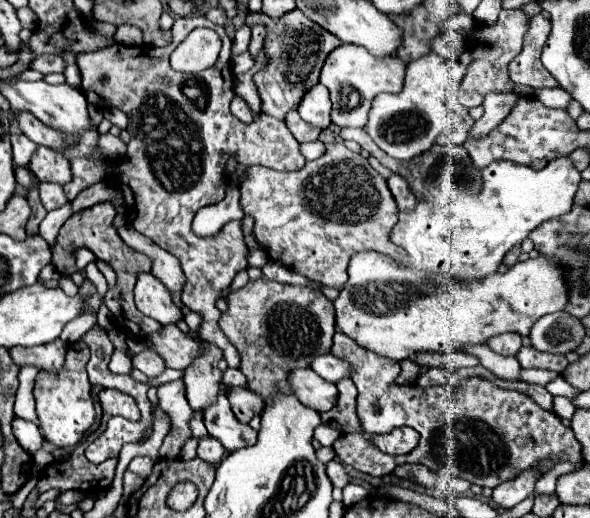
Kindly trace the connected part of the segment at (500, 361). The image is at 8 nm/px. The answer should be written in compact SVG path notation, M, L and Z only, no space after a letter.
M486 344L468 346L464 352L478 356L480 364L484 368L488 368L496 378L506 380L506 382L520 382L522 366L518 364L518 360L514 356L500 356L500 354L492 352Z

